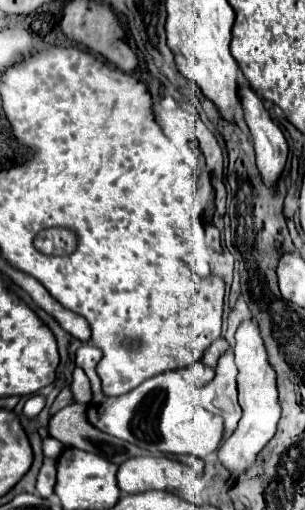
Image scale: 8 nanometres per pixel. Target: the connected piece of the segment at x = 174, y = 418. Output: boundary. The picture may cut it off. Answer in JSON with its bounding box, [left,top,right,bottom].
[76,344,222,458]

